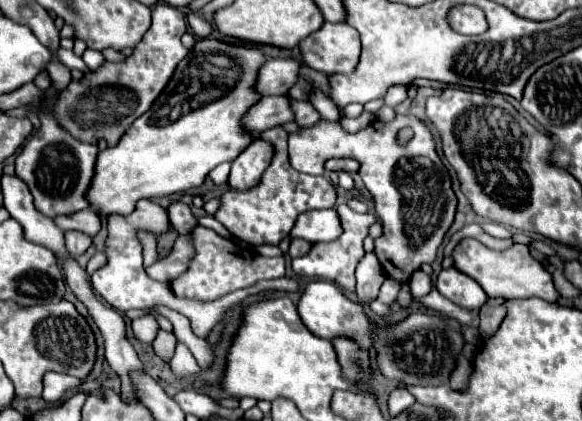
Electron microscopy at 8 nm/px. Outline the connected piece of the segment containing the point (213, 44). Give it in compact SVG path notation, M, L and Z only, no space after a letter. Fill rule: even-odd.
M212 38L198 42L192 52L178 64L172 80L156 98L152 108L126 130L116 146L106 148L98 154L88 194L84 194L88 206L106 216L130 214L138 200L160 198L196 188L204 182L212 168L222 162L232 162L252 142L252 138L240 128L240 118L254 102L262 98L252 88L262 62L264 56L252 48L238 48Z

